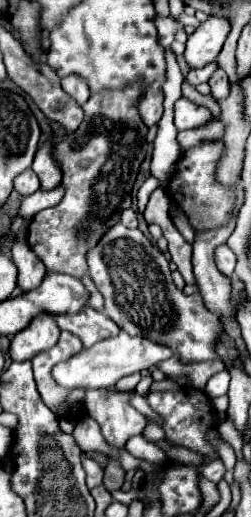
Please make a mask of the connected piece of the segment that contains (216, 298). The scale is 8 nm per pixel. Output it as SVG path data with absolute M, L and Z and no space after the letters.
M229 223L229 227L221 227L221 231L207 231L205 235L197 235L195 243L193 243L193 271L197 275L197 287L199 293L205 301L205 307L215 313L221 321L223 319L235 319L235 309L231 305L231 279L225 277L217 265L215 265L215 249L219 245L223 245L229 235L233 233L233 223Z

